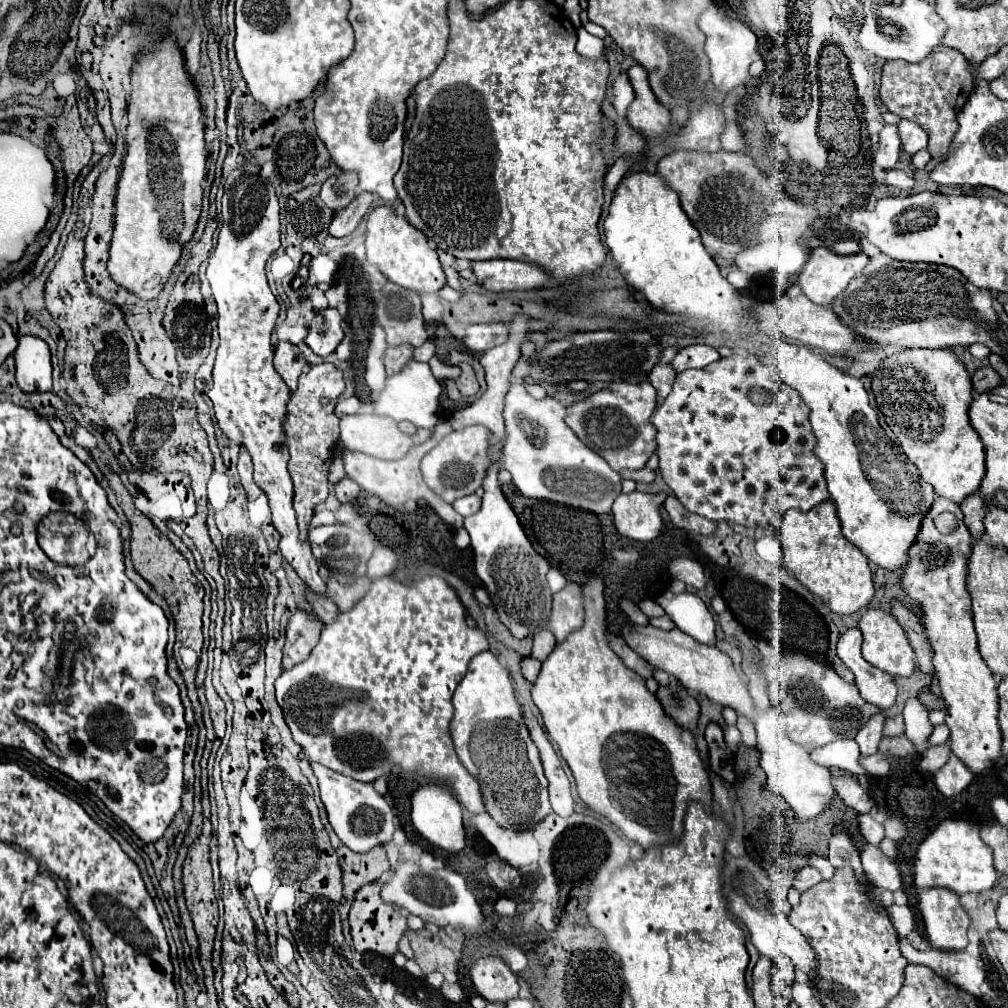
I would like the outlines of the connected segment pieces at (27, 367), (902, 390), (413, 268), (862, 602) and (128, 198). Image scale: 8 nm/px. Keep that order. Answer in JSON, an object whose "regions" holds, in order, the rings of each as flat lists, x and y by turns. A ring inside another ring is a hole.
{"regions":[[[35,335,19,337,19,347,13,353,17,367,17,383,23,391,51,389,51,351,47,343]],[[909,349,895,353,885,359,879,371,875,371,871,389,877,397,879,411,885,415,885,423,899,439,909,461,919,469,921,479,933,485,937,497,961,505,963,499,979,491,979,483,985,475,985,453,979,435,969,425,967,409,973,401,973,385,957,355,947,349]],[[375,207,367,217,367,261,377,265,379,271,393,283,411,289,415,293,439,293,445,285,445,273,439,265,435,249,429,247,427,237,409,225,405,217,397,217,391,207]],[[823,501,807,513,787,511,783,515,779,540,783,543,785,567,817,597,821,597,833,613,849,615,863,609,875,595,869,559,843,539,839,517,835,515,835,503]],[[165,37,157,43,151,43,149,47,145,47,145,51,141,53,141,59,135,61,133,71,131,71,131,95,129,95,129,109,127,109,127,117,129,117,129,125,127,125,127,155,123,161,123,171,121,171,121,179,119,179,119,189,117,189,117,199,115,199,115,231,113,231,113,241,111,241,111,249,109,249,109,273,111,277,125,289,133,291,137,297,141,299,155,299,159,295,159,291,163,289,163,283,167,281,173,265,179,261,181,257,181,249,185,247,185,243,191,239,191,235,195,233,197,227,197,219,201,213,201,197,203,197,203,189,201,183,207,175,207,149,205,149,205,141,203,141,203,133,205,133,205,123,203,123,203,109,199,103,199,91,193,83,193,79,187,75,185,69,185,57,183,51,177,45,175,37]]]}

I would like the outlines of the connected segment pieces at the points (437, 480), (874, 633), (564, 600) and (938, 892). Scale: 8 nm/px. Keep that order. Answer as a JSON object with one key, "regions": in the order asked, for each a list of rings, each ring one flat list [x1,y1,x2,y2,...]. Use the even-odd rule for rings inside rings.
{"regions":[[[483,425,463,427,459,431,451,431,449,435,445,435,441,443,433,447,421,463,421,471,429,489,447,503,453,503,459,497,475,493,481,487,485,479,485,471,491,463,489,441,491,441,491,431,487,431]],[[867,609,859,621,859,629,863,631,863,657,867,663,875,665,877,669,893,675,893,677,909,677,915,669,915,653,909,645,909,639,901,625,895,621,893,615,881,609]],[[569,583,565,585,565,589,553,595,553,609,547,629,555,635,557,643,561,643,569,633,577,631,583,625,583,615,585,613,581,603,581,587]],[[927,889,919,895,927,941,939,951,961,951,969,945,969,917,959,903,959,895,947,889]]]}

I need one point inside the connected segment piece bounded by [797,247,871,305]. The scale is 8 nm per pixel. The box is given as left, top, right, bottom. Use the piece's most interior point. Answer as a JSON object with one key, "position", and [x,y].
{"position":[826,275]}

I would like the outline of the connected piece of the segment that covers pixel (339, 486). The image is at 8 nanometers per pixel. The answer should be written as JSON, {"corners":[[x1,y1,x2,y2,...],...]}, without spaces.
{"corners":[[343,477,339,483,335,483,333,491,335,491,335,495,337,495,337,499,339,499,341,503,347,503,347,501,353,501,353,499,359,495,361,487,359,487,353,479]]}

